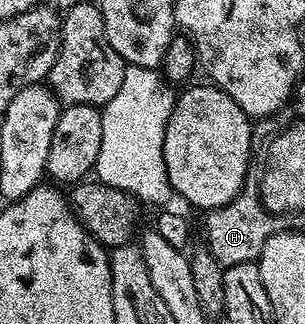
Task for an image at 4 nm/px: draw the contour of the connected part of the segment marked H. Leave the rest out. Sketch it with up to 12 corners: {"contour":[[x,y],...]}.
{"contour":[[258,181],[205,214],[205,248],[219,265],[257,262],[282,232]]}

